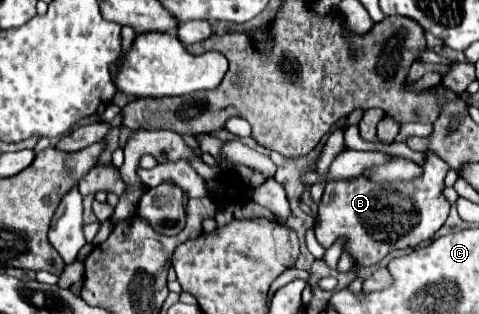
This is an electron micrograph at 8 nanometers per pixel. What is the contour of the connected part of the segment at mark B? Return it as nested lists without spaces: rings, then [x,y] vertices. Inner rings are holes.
[[[432,151],[426,153],[422,175],[414,181],[372,181],[370,177],[358,177],[352,181],[328,183],[314,221],[316,241],[328,249],[336,239],[344,237],[344,251],[354,259],[354,273],[360,267],[376,265],[394,251],[394,247],[416,247],[434,237],[450,213],[450,203],[444,199],[442,189],[444,173],[440,173],[440,157]]]

